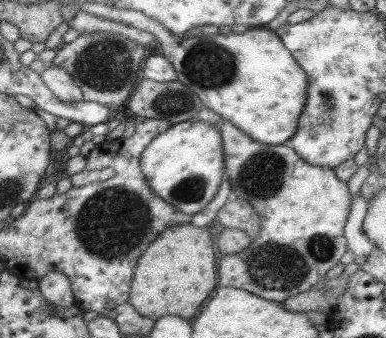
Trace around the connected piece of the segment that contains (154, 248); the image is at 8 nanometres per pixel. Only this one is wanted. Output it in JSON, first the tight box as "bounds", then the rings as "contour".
{"bounds":[130,223,218,321],"contour":[[[192,223],[176,224],[162,231],[162,235],[158,235],[158,239],[150,243],[150,249],[146,249],[146,253],[142,253],[133,275],[130,299],[134,309],[142,317],[150,317],[156,321],[164,315],[178,315],[178,317],[190,321],[190,317],[194,317],[194,313],[214,293],[214,289],[218,285],[216,248],[208,227],[202,229]]]}

